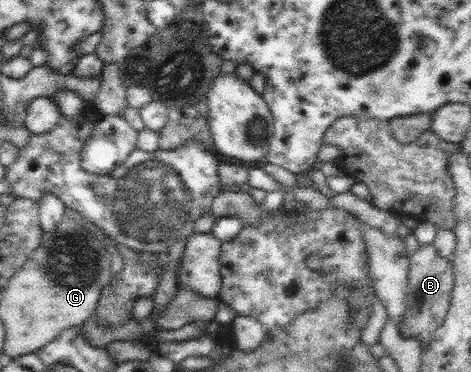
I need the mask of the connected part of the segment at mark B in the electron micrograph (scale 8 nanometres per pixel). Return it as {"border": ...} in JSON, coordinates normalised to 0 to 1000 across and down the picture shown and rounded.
{"border":[[[919,656],[892,659],[870,691],[860,839],[845,866],[849,898],[858,909],[885,909],[896,933],[907,927],[919,909],[919,892],[941,876],[958,820],[962,761],[962,715],[953,696],[932,688]]]}

